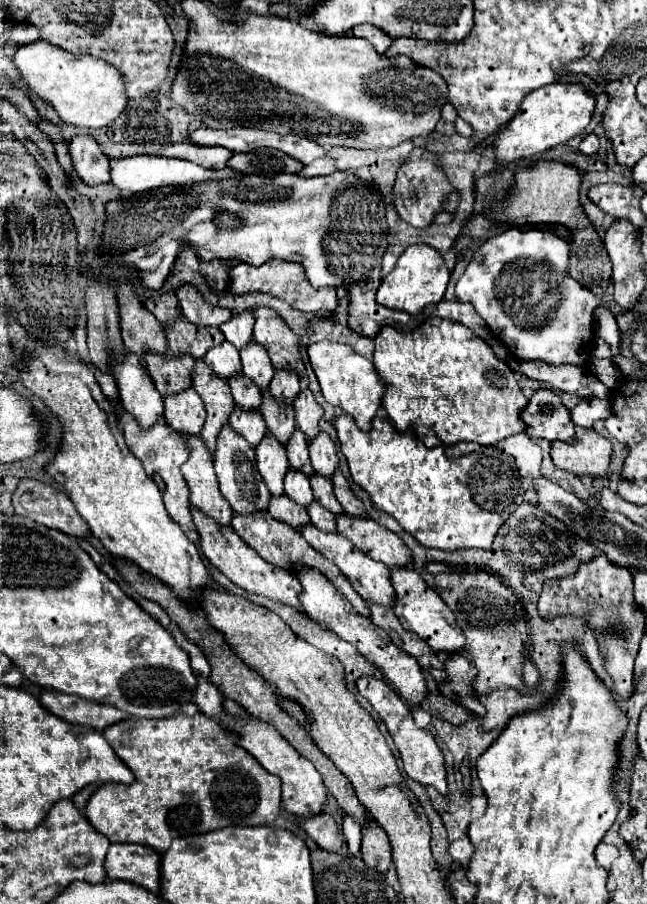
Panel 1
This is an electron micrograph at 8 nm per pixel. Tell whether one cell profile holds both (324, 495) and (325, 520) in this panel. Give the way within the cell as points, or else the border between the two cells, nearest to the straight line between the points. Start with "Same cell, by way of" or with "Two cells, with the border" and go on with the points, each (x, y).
Two cells, with the border (314, 500), (317, 501), (317, 503), (320, 503), (325, 509), (328, 509), (331, 513), (334, 513), (336, 516)

